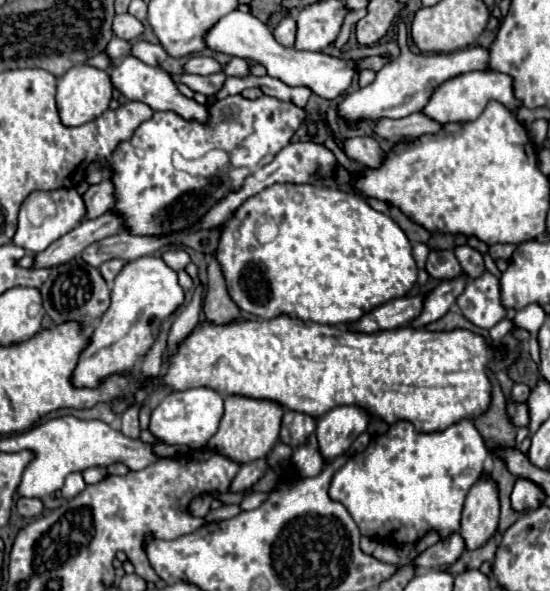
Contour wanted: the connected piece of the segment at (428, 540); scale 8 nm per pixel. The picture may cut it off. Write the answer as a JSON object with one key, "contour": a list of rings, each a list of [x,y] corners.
{"contour":[[[432,529],[432,531],[428,531],[428,533],[426,533],[418,543],[416,543],[416,551],[418,551],[418,553],[422,553],[424,549],[432,547],[432,545],[434,545],[434,543],[438,543],[440,539],[442,539],[442,537],[440,537],[440,533]]]}

